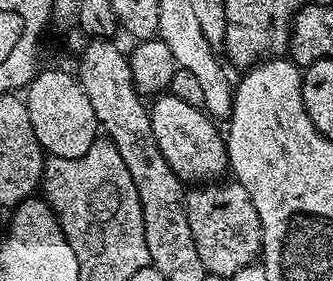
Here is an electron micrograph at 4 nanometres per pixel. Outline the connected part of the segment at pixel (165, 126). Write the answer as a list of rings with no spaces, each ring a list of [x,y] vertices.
[[[160,95],[153,101],[156,102],[150,105],[150,127],[154,131],[158,151],[166,155],[166,163],[170,163],[180,180],[185,183],[212,183],[223,178],[220,176],[230,169],[228,146],[225,134],[216,130],[217,122],[204,109],[190,107],[190,103],[182,103],[182,99],[171,95]]]

